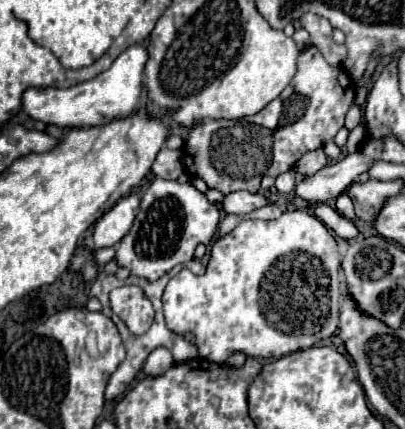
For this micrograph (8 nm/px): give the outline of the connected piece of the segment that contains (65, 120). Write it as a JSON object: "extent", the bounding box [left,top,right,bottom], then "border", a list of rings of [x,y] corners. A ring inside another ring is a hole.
{"extent":[22,44,146,128],"border":[[[132,44],[112,62],[106,72],[88,82],[76,84],[72,88],[28,88],[22,96],[22,110],[34,120],[42,120],[44,124],[54,124],[60,128],[90,128],[108,124],[116,118],[128,118],[138,110],[146,60],[146,46]]]}

